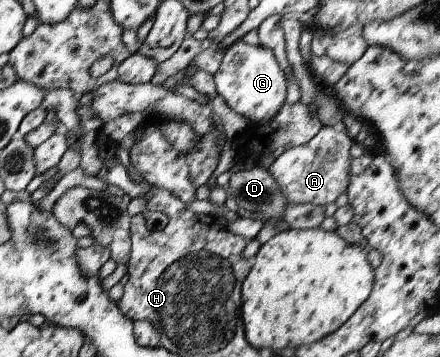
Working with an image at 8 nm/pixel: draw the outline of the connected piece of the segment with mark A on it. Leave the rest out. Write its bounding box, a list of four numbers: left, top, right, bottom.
[268,122,355,206]

